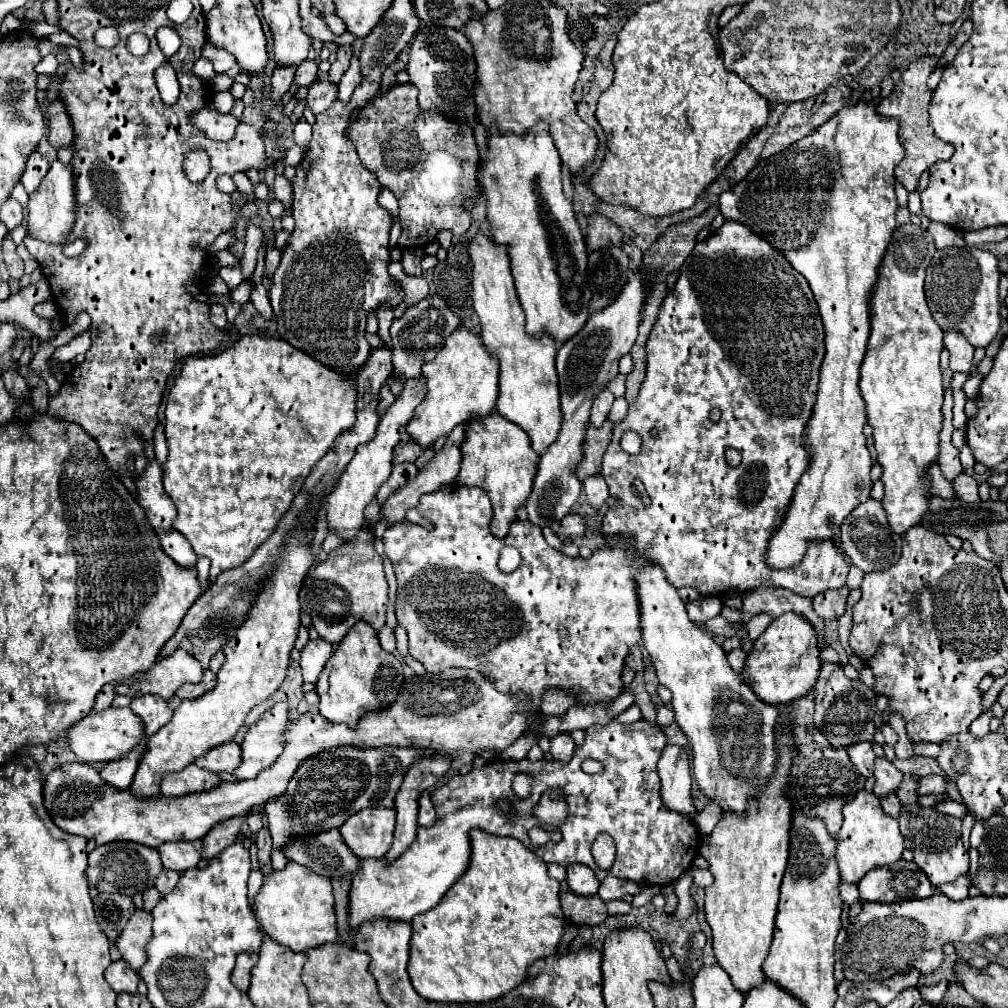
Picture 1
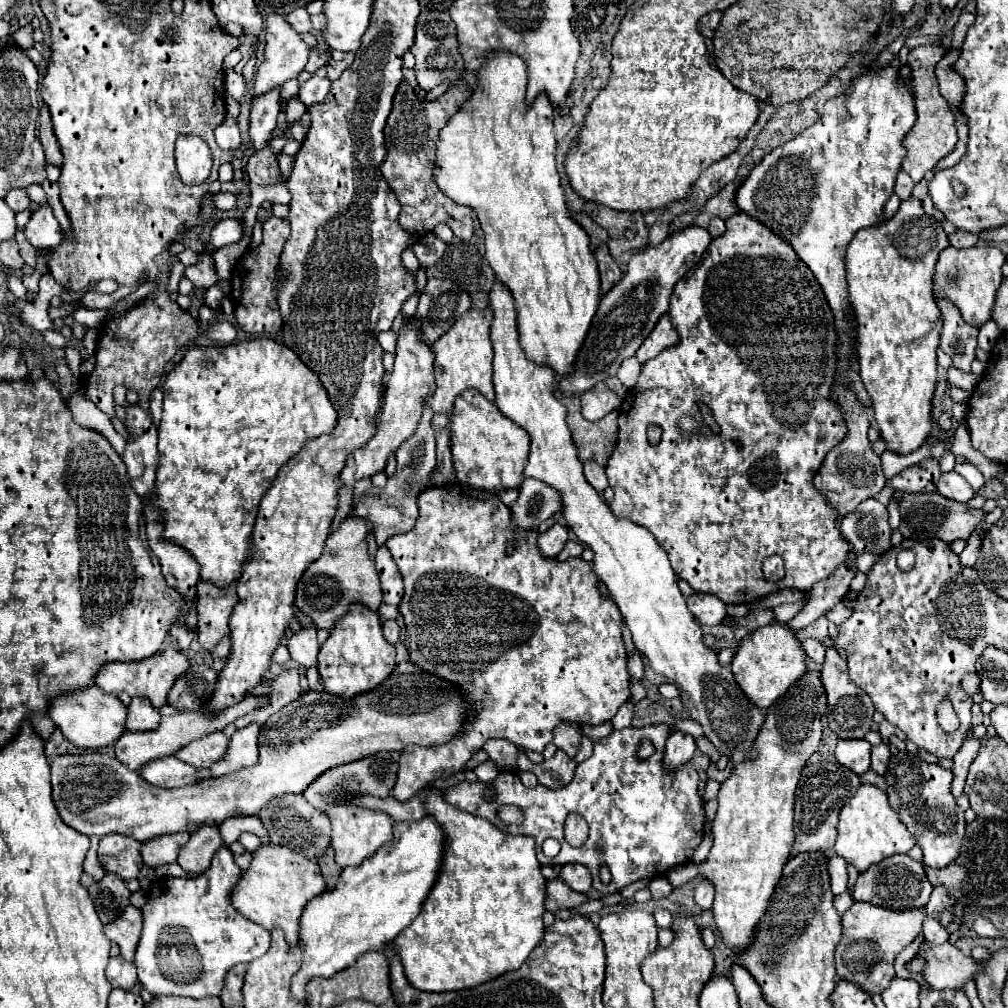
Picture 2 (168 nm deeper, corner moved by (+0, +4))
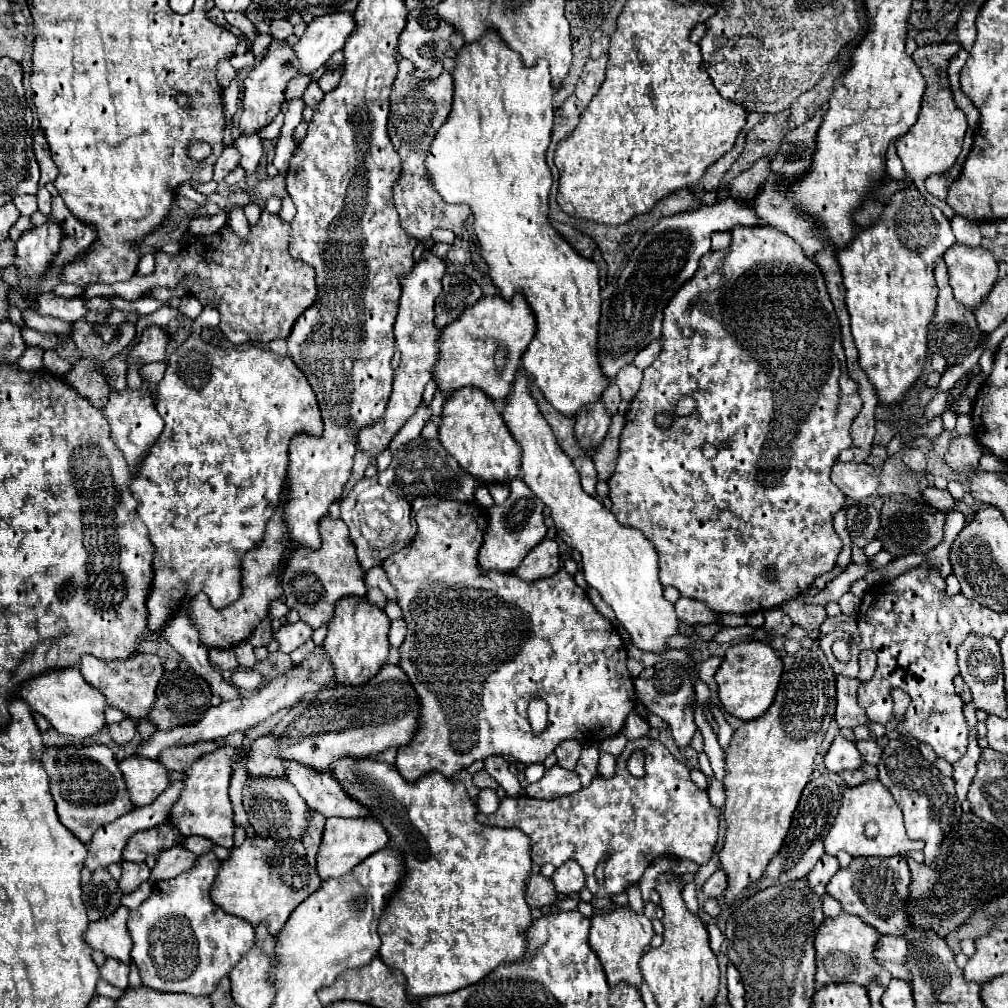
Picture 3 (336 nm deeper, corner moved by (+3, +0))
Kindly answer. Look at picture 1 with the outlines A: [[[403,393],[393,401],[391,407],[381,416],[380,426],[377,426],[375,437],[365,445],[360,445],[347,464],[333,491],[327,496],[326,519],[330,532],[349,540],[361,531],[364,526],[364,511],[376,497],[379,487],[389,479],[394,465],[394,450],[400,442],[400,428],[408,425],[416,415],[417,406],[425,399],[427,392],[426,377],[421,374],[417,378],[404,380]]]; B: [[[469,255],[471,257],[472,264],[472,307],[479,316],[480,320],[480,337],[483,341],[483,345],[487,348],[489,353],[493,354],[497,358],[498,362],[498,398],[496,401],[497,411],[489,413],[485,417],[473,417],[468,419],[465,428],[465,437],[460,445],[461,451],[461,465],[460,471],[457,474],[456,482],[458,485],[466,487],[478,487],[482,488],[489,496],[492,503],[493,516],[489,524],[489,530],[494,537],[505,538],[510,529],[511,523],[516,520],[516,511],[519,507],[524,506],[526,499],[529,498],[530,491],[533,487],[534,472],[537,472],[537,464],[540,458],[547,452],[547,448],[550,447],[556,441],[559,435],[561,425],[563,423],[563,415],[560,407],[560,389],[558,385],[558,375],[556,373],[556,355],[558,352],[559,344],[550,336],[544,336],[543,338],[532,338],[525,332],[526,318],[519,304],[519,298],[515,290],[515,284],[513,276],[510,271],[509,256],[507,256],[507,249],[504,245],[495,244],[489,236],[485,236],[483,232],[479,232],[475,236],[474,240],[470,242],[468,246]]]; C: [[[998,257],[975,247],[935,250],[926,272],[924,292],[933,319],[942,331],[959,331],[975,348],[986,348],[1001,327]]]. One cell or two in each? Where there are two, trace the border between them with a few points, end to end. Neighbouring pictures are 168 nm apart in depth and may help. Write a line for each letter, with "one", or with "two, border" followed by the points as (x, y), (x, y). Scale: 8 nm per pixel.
A: one
B: two, border (497, 410), (507, 419), (514, 422), (526, 434), (530, 446), (539, 458)
C: one

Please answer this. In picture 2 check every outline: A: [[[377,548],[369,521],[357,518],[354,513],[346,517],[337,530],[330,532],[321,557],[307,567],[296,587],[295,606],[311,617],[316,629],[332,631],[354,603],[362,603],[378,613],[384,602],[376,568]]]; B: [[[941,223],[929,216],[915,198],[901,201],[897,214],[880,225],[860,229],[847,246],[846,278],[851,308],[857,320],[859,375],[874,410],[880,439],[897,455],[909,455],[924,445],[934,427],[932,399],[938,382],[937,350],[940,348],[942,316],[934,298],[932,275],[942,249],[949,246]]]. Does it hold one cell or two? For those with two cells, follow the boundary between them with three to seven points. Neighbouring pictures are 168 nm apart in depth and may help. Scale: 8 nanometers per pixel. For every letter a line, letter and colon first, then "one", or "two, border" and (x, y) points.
A: one
B: one

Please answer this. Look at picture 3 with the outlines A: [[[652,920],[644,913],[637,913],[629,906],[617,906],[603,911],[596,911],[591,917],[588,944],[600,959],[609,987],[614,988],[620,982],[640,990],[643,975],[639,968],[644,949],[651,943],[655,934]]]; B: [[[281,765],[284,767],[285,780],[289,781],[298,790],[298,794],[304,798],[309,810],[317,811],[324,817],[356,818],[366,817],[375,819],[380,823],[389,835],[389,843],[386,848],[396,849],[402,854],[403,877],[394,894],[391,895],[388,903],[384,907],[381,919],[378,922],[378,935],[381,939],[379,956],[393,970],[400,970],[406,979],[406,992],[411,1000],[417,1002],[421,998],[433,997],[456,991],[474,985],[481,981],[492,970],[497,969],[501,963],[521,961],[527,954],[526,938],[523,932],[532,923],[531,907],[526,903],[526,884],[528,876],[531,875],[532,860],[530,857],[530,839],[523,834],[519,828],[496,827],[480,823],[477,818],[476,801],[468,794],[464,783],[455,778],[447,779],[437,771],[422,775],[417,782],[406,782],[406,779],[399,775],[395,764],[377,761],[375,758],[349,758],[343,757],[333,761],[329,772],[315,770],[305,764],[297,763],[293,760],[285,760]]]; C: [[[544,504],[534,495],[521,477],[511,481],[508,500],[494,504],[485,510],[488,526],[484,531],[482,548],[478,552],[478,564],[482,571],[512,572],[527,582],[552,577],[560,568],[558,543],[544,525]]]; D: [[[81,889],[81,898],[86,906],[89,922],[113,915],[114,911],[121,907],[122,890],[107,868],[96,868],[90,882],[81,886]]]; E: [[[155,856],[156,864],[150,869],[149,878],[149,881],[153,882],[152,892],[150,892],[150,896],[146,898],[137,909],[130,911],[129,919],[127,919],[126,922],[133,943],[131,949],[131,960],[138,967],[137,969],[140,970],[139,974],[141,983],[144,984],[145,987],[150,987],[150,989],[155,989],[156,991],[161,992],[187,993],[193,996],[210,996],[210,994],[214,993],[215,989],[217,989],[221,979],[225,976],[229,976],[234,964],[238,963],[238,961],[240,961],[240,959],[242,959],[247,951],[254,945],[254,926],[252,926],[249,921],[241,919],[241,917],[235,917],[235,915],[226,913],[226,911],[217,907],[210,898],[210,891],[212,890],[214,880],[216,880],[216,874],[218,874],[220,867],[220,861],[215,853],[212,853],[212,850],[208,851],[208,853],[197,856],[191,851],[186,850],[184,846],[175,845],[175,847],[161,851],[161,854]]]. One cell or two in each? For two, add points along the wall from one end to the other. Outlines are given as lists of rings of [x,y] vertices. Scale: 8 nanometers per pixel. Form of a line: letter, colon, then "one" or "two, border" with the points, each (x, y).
A: one
B: two, border (329, 772), (341, 788), (367, 810), (369, 817)
C: two, border (548, 535), (542, 538), (523, 557), (519, 565), (510, 571)
D: one
E: two, border (197, 856), (191, 866), (184, 872), (153, 884)

